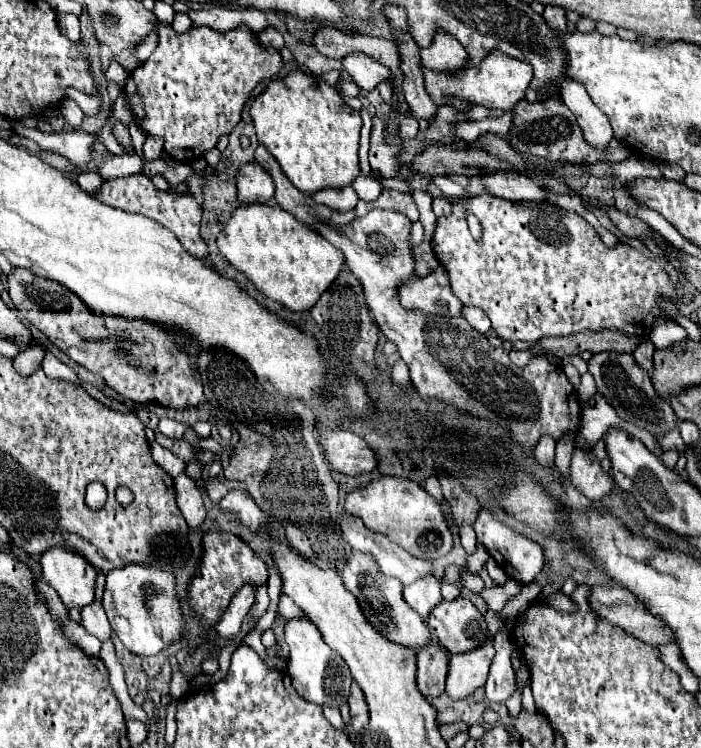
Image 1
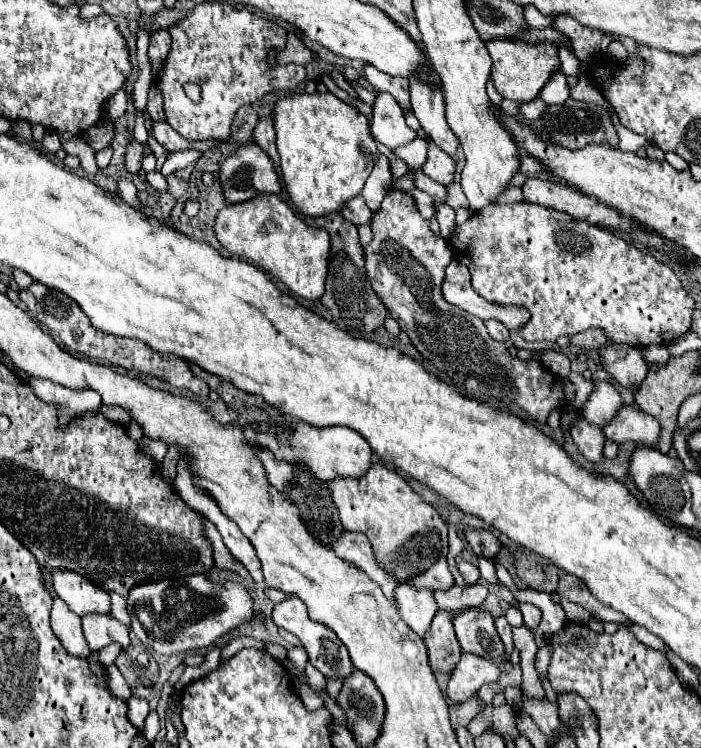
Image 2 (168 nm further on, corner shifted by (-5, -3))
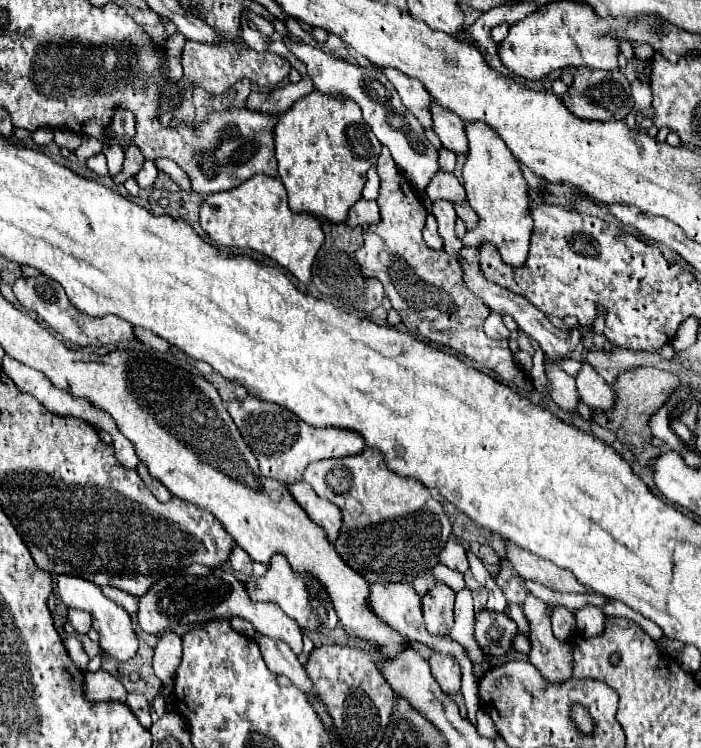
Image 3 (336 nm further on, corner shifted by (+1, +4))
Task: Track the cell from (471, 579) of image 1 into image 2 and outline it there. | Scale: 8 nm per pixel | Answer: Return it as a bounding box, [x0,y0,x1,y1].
[458,561,480,585]

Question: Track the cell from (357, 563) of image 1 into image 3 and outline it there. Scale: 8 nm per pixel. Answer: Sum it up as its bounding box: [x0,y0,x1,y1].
[288,482,342,540]

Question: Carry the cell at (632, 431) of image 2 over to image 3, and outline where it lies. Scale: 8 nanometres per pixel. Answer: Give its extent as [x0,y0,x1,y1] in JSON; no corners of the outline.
[574,364,614,410]

